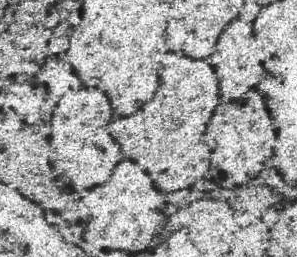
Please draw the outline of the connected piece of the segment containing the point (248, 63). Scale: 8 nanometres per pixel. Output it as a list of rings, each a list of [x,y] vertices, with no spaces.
[[[236,19],[236,21],[232,21],[232,25],[228,25],[228,29],[220,35],[216,53],[208,61],[212,63],[212,67],[214,67],[214,71],[216,71],[218,79],[220,79],[220,93],[222,93],[222,97],[226,101],[246,95],[264,77],[264,67],[260,63],[258,43],[254,39],[252,25],[246,23],[246,21],[242,21],[242,19]]]

